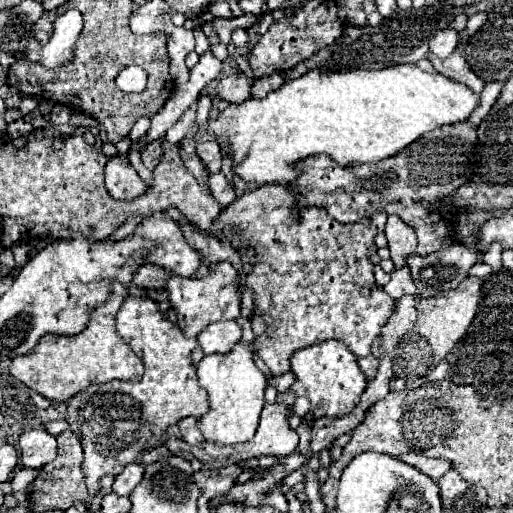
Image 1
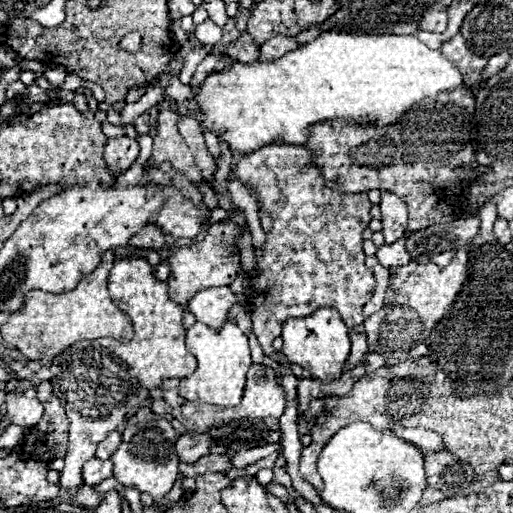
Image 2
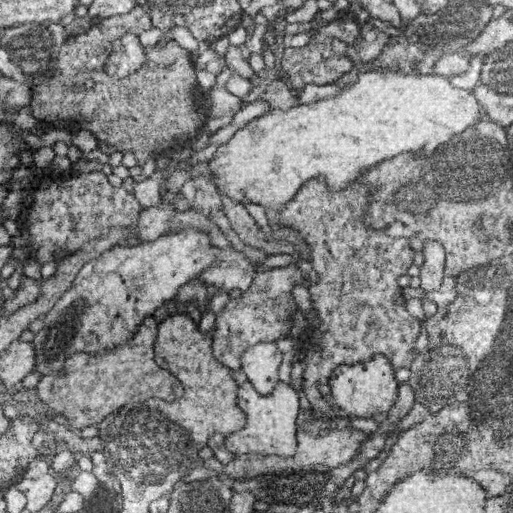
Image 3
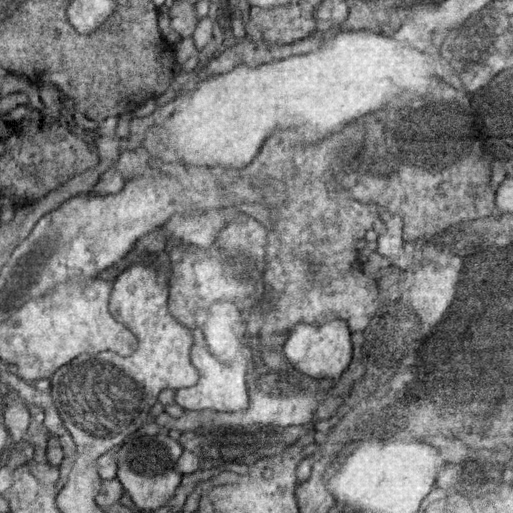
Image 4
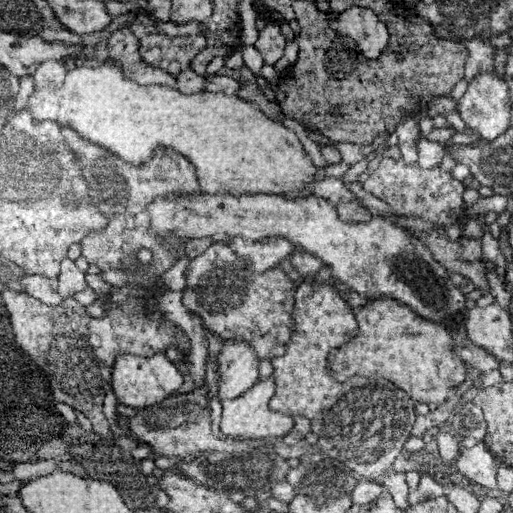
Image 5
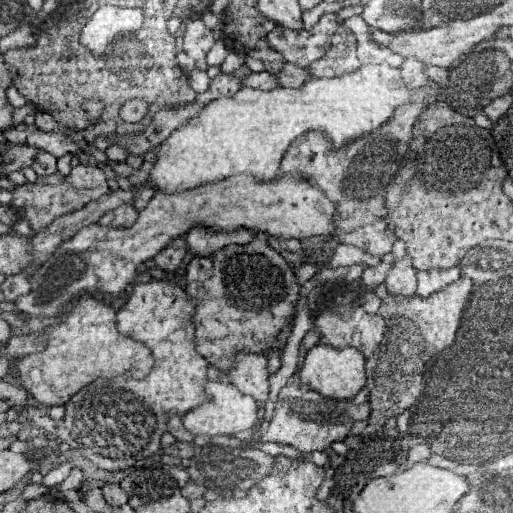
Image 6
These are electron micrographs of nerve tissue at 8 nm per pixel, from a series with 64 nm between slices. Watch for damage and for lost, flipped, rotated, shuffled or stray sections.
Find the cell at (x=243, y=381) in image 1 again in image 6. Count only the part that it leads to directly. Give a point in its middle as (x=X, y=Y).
(x=231, y=411)

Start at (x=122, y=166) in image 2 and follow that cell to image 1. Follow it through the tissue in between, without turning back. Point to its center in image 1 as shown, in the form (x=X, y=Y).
(x=123, y=184)

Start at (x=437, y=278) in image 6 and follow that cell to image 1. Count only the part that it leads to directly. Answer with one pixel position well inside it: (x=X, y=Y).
(x=401, y=284)

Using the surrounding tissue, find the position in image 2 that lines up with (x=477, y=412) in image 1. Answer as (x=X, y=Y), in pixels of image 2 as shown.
(x=462, y=385)

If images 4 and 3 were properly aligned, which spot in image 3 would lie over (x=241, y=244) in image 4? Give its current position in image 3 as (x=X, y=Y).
(x=283, y=286)

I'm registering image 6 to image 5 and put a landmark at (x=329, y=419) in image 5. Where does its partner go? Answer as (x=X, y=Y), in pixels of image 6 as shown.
(x=149, y=418)

